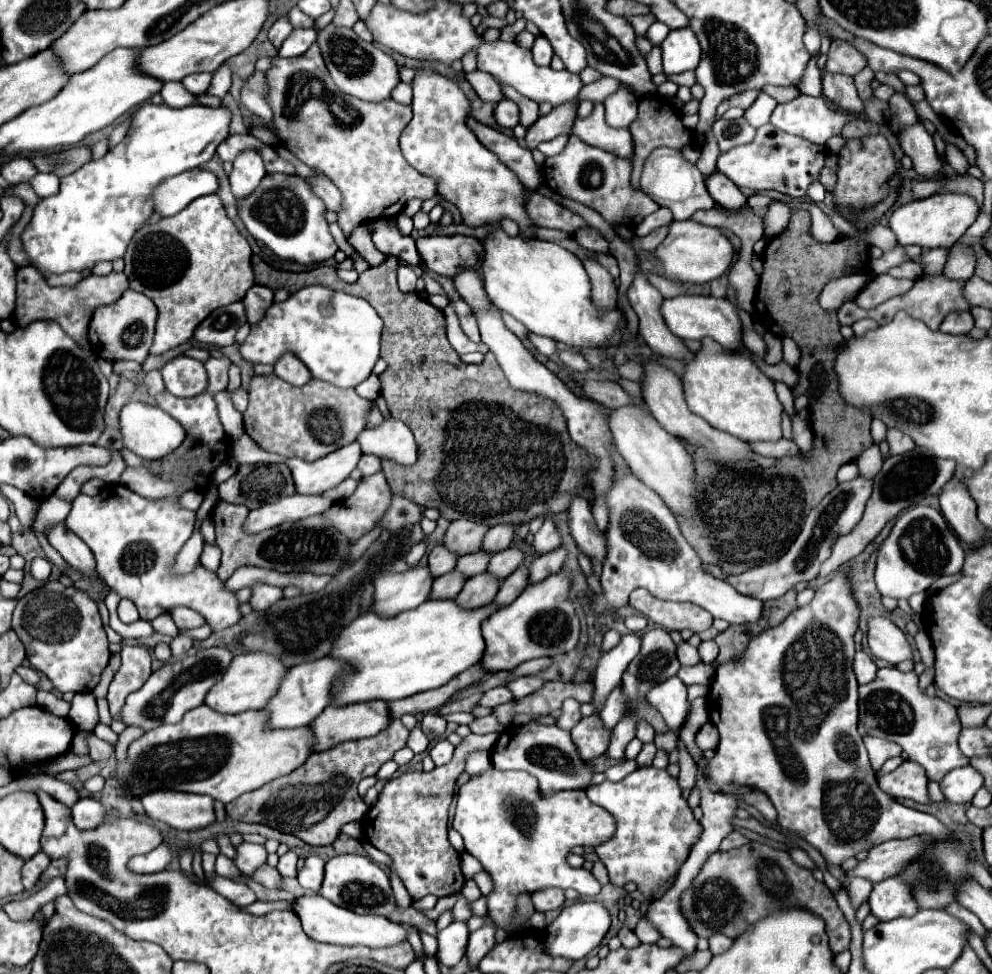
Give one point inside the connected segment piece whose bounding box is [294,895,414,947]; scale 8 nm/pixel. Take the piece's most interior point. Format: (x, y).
(323, 921)

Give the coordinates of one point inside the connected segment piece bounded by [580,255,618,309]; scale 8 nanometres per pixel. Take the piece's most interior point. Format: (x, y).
(603, 289)

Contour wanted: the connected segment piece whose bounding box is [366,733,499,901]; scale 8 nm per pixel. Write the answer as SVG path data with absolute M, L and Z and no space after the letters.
M471 733L455 747L452 761L434 767L430 773L402 773L390 779L378 795L378 801L366 815L366 835L370 843L394 859L394 871L402 879L414 901L436 895L456 895L464 885L460 871L460 853L448 841L448 807L456 791L456 780L465 769L469 754L477 750L490 751L499 734L476 735Z

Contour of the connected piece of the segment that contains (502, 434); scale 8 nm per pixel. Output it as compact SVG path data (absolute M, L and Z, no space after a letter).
M252 255L254 281L258 285L266 285L270 289L286 287L290 293L302 289L304 285L324 285L334 291L344 291L366 299L382 317L384 331L380 357L388 363L388 369L380 375L382 395L386 397L390 413L402 419L412 429L420 455L420 459L412 467L400 467L390 459L382 459L382 469L392 493L404 495L424 509L434 507L448 521L470 519L486 523L490 527L510 521L514 525L520 525L538 515L562 513L566 511L568 499L572 495L582 495L584 499L592 501L588 473L594 459L582 447L576 447L576 443L572 443L564 423L564 415L560 415L556 403L552 403L550 399L540 399L540 395L516 391L514 387L510 387L492 353L486 353L484 363L480 365L464 363L446 339L442 311L432 307L418 293L402 293L398 289L398 265L400 261L396 257L386 257L384 263L370 267L358 277L356 283L348 285L340 281L336 269L328 265L314 267L306 273L290 273L278 271L264 263L258 255Z

